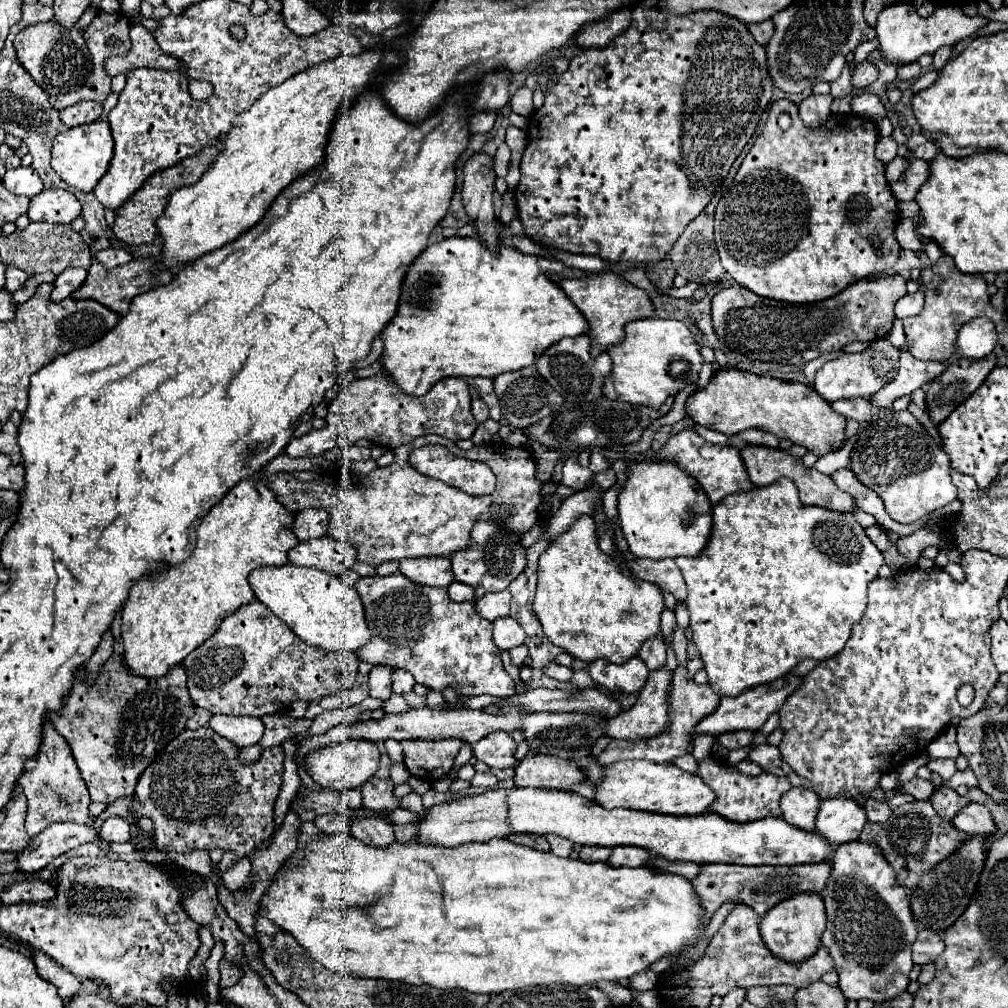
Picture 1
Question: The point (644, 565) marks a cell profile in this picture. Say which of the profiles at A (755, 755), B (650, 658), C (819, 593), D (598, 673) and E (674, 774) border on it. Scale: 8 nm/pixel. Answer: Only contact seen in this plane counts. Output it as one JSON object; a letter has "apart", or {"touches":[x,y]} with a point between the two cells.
{"A":"apart","B":"apart","C":{"touches":[682,577]},"D":"apart","E":"apart"}

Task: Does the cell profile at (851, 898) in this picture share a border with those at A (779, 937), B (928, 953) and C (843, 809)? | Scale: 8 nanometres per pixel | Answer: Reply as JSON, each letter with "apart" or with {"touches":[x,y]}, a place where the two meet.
{"A":{"touches":[826,918]},"B":{"touches":[911,947]},"C":{"touches":[845,842]}}

